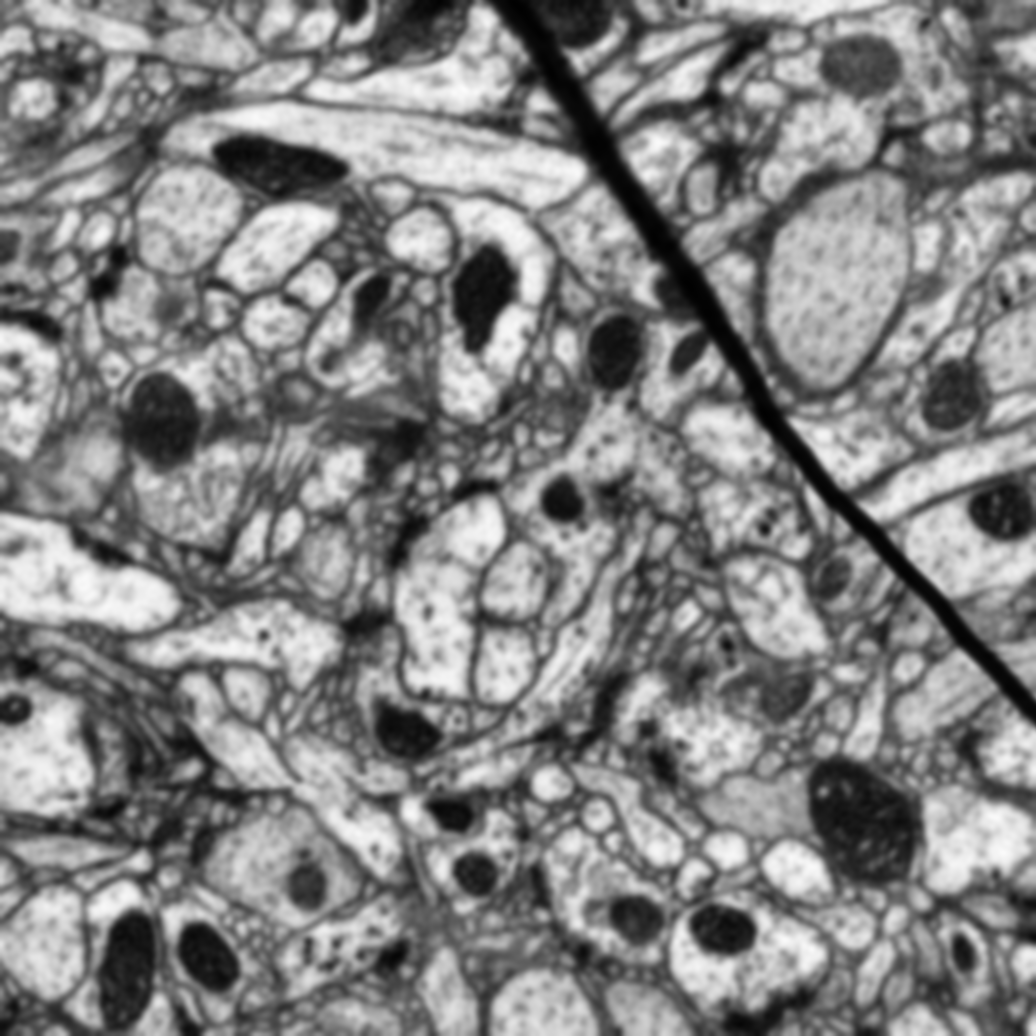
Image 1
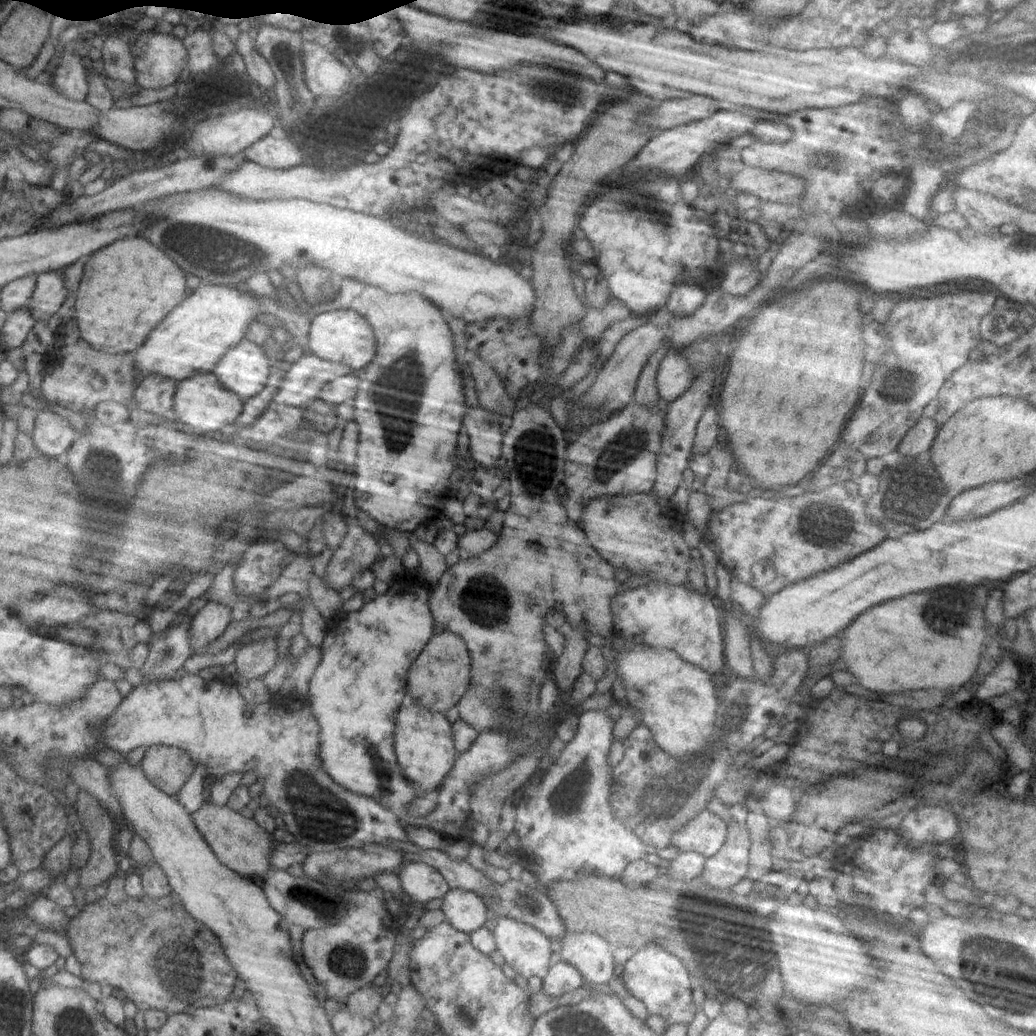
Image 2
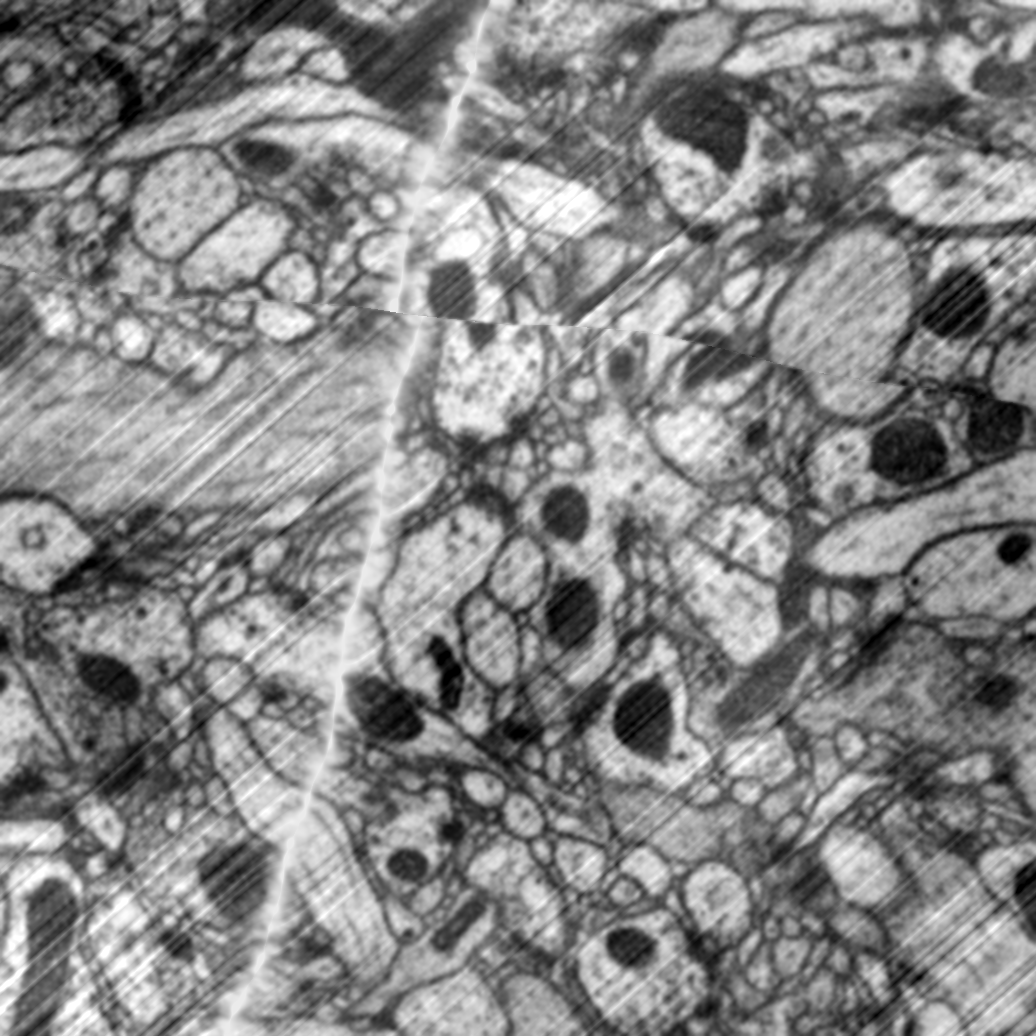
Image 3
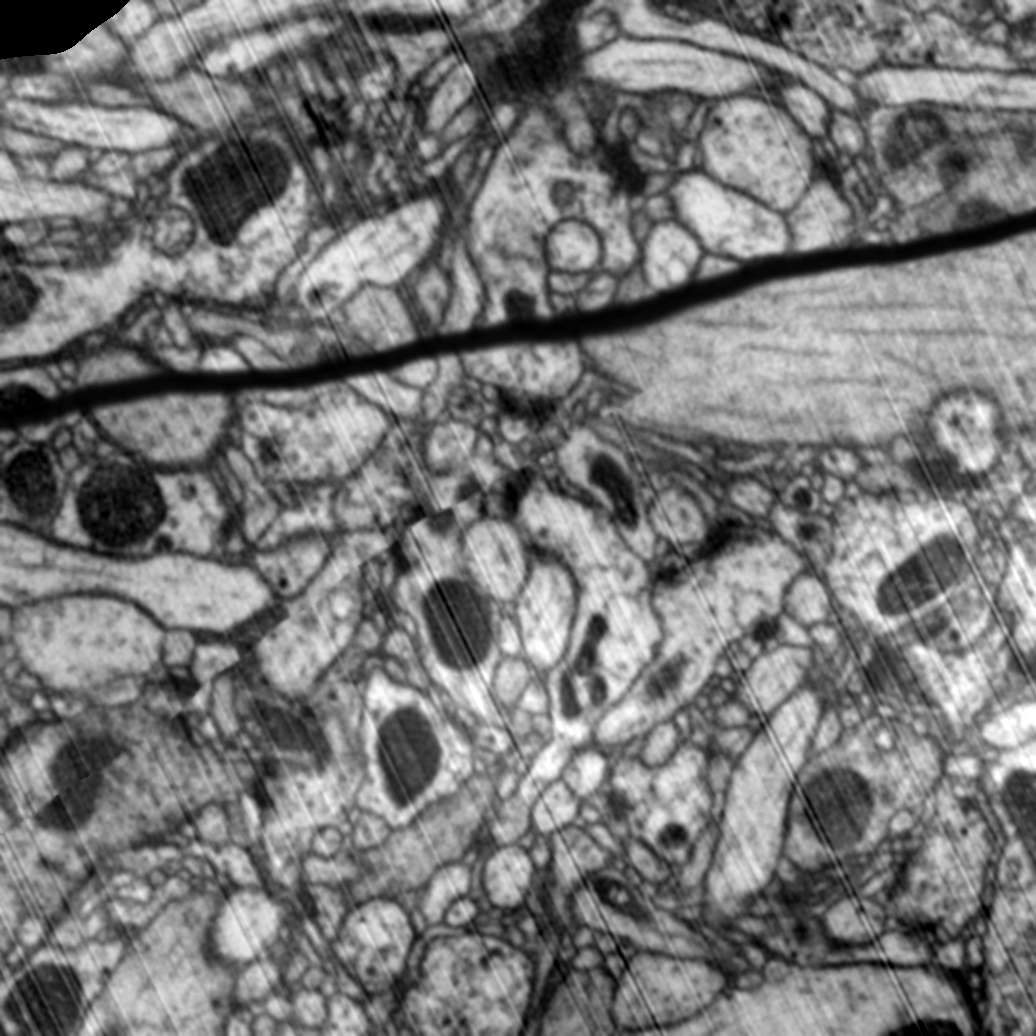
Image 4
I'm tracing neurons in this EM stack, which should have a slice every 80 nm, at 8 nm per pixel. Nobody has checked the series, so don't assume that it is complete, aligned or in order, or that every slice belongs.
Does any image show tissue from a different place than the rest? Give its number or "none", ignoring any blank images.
none

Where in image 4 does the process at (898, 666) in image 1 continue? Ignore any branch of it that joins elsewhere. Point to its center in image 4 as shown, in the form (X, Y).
(211, 824)

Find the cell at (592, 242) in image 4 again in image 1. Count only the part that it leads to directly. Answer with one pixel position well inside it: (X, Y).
(423, 239)

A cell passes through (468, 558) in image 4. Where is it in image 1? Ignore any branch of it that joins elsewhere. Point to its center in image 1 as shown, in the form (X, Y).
(517, 584)

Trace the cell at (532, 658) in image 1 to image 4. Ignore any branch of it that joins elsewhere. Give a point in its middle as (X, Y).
(544, 608)

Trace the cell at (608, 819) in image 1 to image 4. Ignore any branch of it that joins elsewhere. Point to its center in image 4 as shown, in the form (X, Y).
(555, 809)

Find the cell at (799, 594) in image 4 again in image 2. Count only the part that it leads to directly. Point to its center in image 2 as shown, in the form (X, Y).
(167, 768)

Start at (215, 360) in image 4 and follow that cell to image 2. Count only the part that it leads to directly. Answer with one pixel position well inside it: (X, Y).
(674, 377)

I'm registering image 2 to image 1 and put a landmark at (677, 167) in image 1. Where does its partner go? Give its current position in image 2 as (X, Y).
(658, 242)

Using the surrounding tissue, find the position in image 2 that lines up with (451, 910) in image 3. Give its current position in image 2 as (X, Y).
(392, 1003)

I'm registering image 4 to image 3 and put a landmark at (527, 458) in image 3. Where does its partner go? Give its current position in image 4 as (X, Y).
(498, 427)

